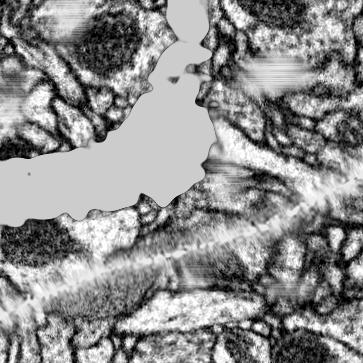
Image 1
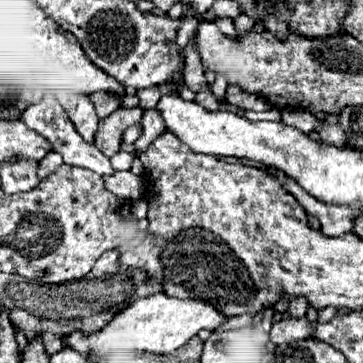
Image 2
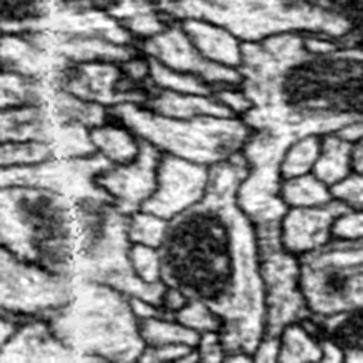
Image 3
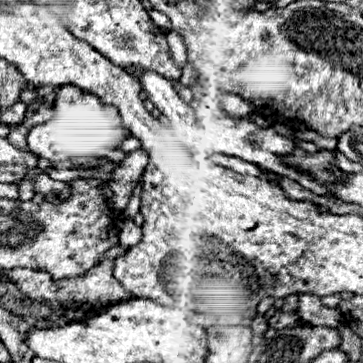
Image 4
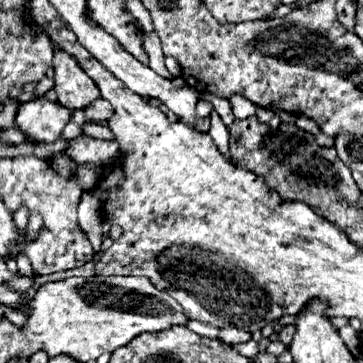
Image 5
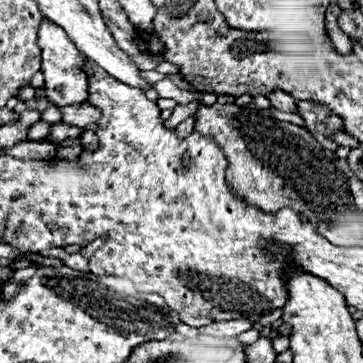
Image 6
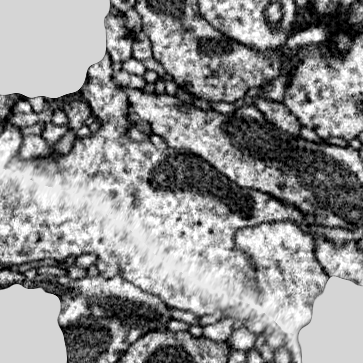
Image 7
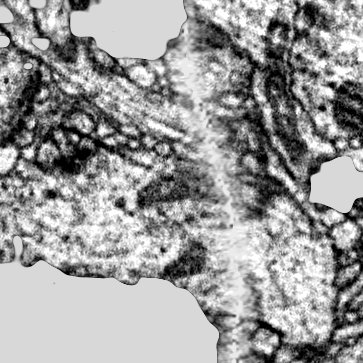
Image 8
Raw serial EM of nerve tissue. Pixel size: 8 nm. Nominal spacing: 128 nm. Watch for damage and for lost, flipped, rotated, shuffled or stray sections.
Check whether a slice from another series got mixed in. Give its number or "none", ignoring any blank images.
3

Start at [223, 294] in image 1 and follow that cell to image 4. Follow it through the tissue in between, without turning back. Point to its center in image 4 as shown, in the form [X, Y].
[138, 332]

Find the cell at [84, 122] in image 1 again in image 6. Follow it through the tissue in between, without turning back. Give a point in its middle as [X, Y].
[63, 61]

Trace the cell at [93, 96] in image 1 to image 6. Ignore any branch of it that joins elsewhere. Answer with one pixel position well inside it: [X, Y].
[82, 115]

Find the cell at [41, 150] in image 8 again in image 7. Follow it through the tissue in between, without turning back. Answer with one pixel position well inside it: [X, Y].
[52, 134]

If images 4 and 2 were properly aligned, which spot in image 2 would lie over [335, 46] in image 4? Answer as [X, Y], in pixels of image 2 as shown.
[332, 61]

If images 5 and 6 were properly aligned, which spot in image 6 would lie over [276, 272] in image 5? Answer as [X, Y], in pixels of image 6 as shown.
[272, 272]

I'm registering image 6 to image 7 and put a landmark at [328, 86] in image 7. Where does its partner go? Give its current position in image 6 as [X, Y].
[334, 91]

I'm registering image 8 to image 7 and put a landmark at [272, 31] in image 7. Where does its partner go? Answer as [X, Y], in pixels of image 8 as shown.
[277, 27]

